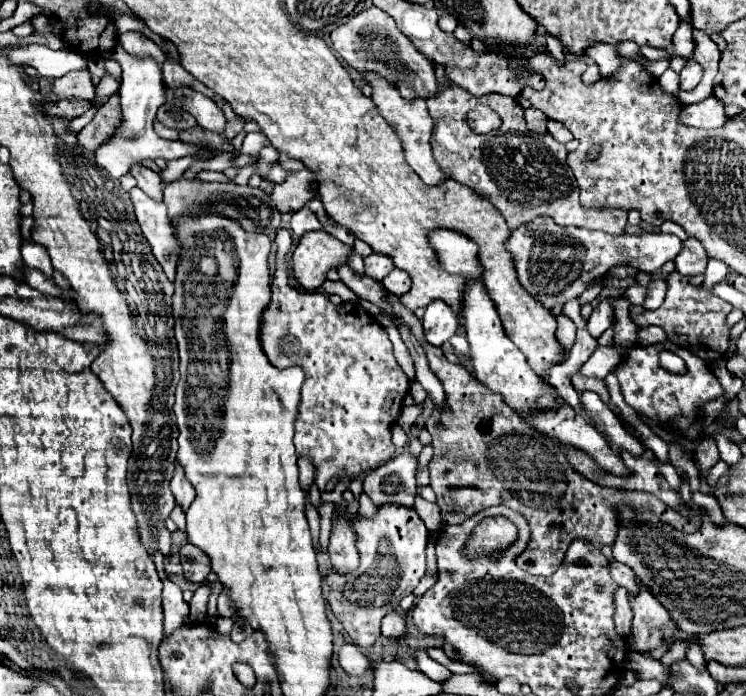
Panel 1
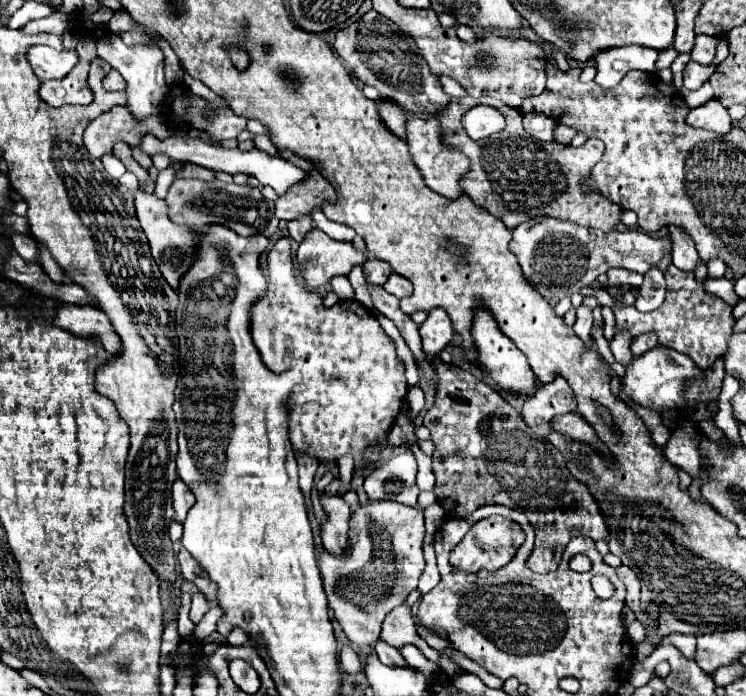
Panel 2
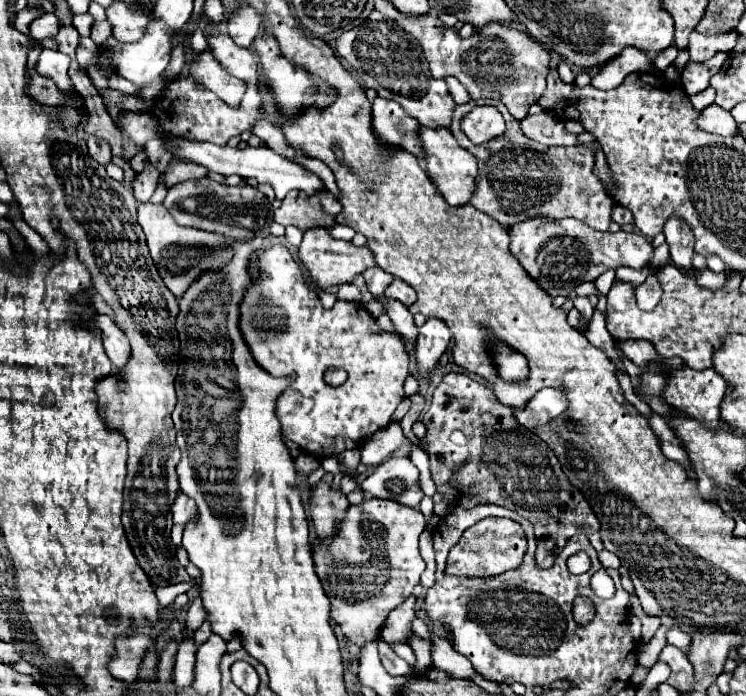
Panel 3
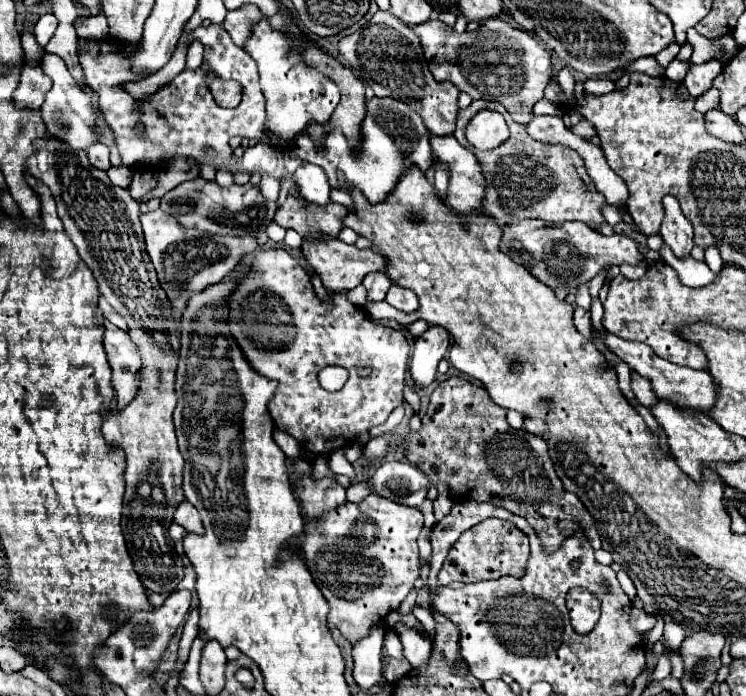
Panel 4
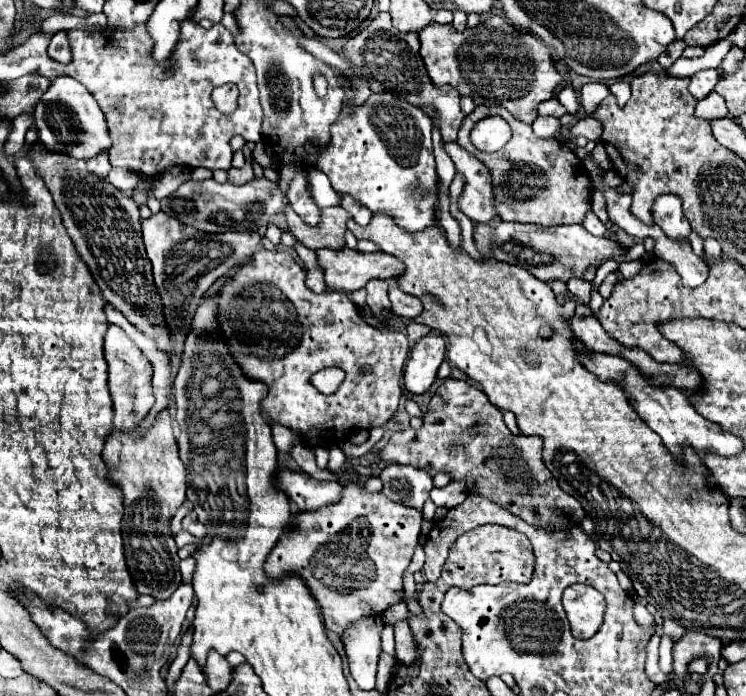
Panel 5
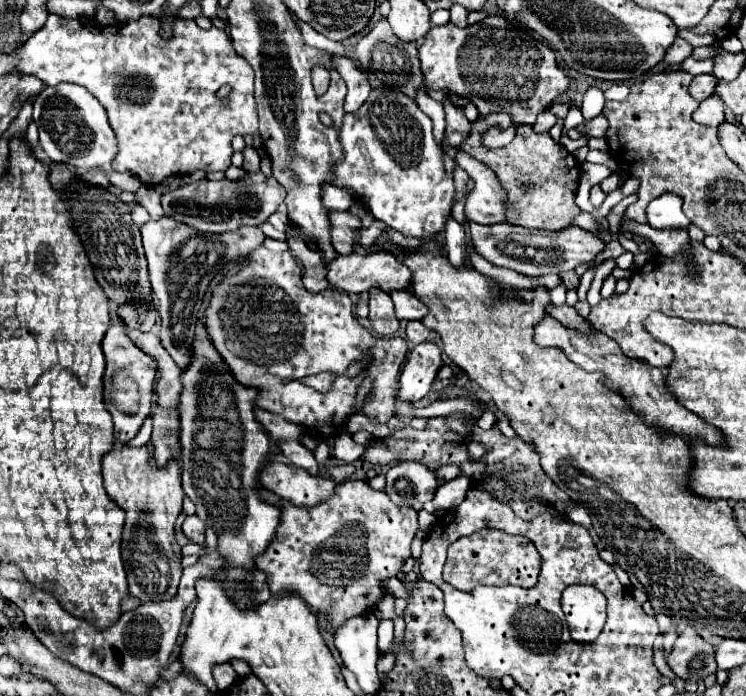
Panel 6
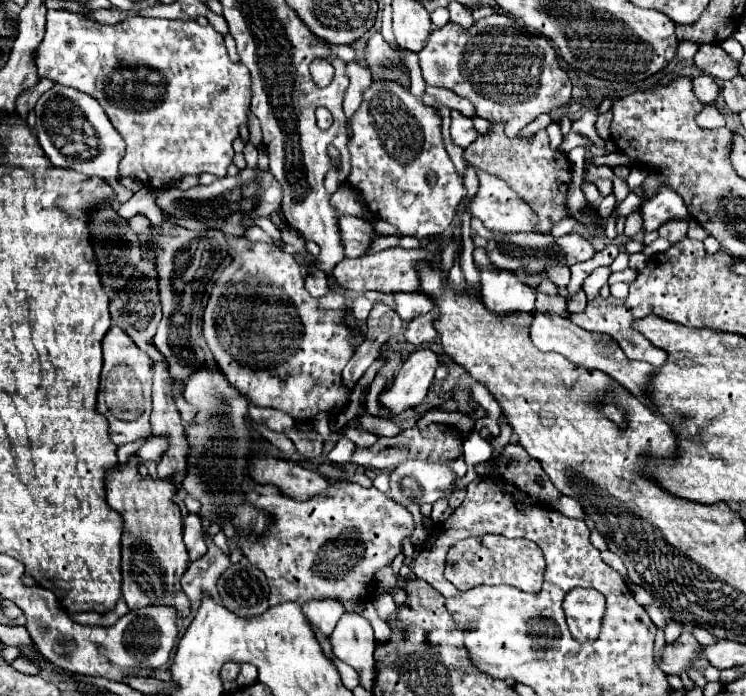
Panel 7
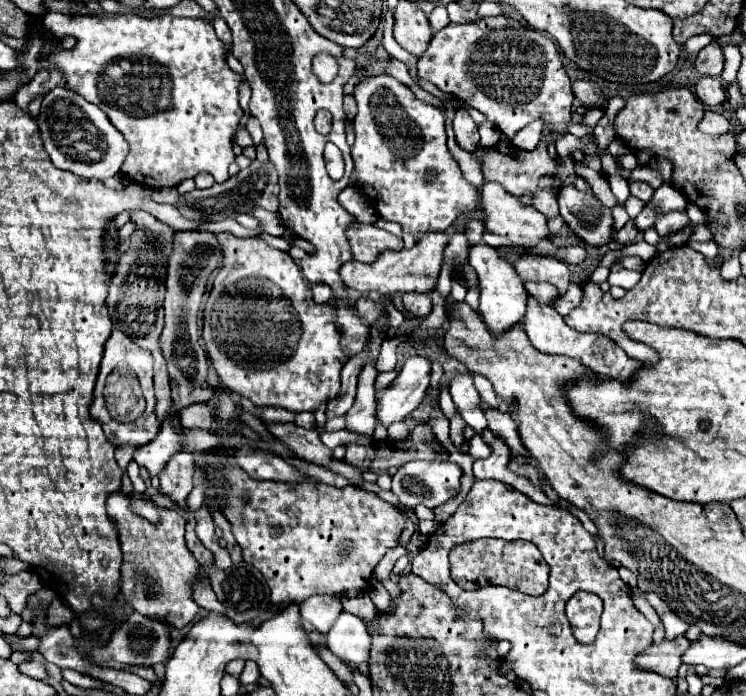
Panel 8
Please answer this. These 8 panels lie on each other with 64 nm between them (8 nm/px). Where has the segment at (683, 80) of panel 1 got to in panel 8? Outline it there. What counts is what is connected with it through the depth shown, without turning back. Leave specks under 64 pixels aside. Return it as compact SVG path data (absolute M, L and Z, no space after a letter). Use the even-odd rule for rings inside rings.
M702 76L696 86L696 96L704 106L718 106L726 100L726 92L724 92L724 80L722 78L710 78L710 76Z

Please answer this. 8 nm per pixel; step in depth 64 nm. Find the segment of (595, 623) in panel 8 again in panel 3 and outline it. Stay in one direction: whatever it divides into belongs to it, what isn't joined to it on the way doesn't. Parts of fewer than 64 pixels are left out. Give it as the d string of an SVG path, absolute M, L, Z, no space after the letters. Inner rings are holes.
M576 598L574 602L574 616L576 616L576 622L578 624L586 624L592 620L594 616L594 606L590 600L584 600L584 598Z

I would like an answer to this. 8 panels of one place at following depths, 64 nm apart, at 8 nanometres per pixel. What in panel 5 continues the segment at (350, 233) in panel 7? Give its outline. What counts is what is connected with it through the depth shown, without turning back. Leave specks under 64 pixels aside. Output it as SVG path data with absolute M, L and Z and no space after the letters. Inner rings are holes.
M288 204L284 208L284 218L288 224L288 232L292 232L304 246L316 250L316 248L344 248L344 232L346 232L346 220L350 214L342 206L332 206L320 210L320 224L316 228L308 228L296 212L292 212L292 206Z

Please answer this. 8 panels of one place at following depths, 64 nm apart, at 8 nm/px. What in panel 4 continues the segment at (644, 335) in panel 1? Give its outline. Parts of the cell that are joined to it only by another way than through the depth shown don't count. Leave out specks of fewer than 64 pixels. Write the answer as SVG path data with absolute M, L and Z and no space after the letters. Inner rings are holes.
M606 334L606 346L618 354L632 370L642 374L652 382L652 390L660 400L676 400L680 408L696 408L696 412L708 414L712 410L712 404L716 404L716 380L712 380L712 374L708 370L692 370L678 364L672 364L668 360L662 360L652 352L652 348L640 344L640 342L628 342L620 340L618 336Z

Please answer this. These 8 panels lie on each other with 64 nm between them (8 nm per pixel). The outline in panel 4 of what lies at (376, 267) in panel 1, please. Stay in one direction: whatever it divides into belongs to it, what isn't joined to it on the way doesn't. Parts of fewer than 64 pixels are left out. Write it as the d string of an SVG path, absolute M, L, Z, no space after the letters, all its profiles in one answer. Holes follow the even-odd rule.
M370 272L362 284L368 290L368 300L384 300L388 288L392 286L392 280L388 280L384 272Z

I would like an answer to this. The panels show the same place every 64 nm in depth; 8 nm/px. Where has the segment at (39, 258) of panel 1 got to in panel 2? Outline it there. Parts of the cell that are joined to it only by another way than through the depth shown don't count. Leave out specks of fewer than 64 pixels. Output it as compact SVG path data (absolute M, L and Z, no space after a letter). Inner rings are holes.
M14 232L12 234L12 242L14 242L14 248L16 248L16 252L26 260L26 262L38 262L38 244L36 244L36 240L32 238L32 236L28 236L28 234L18 234L18 232Z

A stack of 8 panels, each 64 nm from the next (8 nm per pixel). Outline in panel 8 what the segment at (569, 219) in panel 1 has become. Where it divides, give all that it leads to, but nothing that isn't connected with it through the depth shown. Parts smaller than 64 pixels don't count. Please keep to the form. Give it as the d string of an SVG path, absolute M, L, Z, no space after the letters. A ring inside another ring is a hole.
M542 136L542 140L538 142L538 146L534 150L520 150L516 148L508 138L500 138L498 144L494 146L488 146L488 148L482 148L482 146L476 146L476 150L472 152L480 162L482 162L482 174L486 180L496 180L500 182L510 194L514 196L522 196L526 192L532 194L532 200L536 206L538 212L542 212L546 216L546 220L558 216L558 188L542 188L540 186L540 180L542 178L554 178L556 174L556 168L558 168L558 158L552 158L548 154L548 148L546 148L546 136Z

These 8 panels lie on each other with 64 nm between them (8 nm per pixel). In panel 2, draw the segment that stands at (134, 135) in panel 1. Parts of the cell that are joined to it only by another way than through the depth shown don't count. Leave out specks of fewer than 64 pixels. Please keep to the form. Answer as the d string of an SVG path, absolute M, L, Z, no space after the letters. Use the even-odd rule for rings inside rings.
M108 34L108 40L98 44L98 56L106 60L114 70L122 74L126 80L126 108L136 116L136 120L144 120L152 114L158 114L170 94L170 88L164 80L164 54L156 44L150 46L126 46L118 34ZM144 134L140 144L138 144L138 150L154 156L154 154L166 154L172 162L192 162L192 164L198 164L198 166L206 166L210 170L222 170L222 172L230 172L230 174L238 174L238 172L246 172L250 176L256 176L260 180L260 184L264 186L272 186L278 194L284 194L288 186L304 180L306 172L302 168L298 168L296 164L280 158L280 156L272 156L272 154L266 154L262 150L250 150L250 152L242 152L238 148L234 150L224 150L220 146L212 146L212 144L206 144L198 138L190 138L190 136L170 136L166 140L158 140L154 138L152 134ZM108 152L108 154L104 154L102 158L102 164L104 164L104 168L106 168L106 172L114 178L114 180L118 180L124 172L126 172L126 166L122 164L122 160L118 158L118 156L114 156L114 152Z

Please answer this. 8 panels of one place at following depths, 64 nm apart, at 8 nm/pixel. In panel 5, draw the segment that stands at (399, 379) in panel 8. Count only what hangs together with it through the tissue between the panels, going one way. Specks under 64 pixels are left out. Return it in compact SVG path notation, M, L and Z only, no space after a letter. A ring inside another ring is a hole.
M428 334L420 338L406 364L404 386L410 394L424 394L436 380L438 368L446 356L446 338L444 334Z

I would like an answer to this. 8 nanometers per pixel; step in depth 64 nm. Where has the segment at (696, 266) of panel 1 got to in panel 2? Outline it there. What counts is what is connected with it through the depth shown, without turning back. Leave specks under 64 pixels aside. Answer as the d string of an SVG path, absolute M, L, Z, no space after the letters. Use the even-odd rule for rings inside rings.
M670 226L670 238L674 244L672 264L682 272L694 272L700 262L700 254L696 252L694 240L688 238L688 234L684 234L678 226Z

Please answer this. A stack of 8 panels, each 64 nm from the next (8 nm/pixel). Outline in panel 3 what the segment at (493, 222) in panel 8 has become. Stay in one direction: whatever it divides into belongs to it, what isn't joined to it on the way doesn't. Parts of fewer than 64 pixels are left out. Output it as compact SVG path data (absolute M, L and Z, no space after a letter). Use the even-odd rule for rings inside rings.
M420 124L418 140L424 148L424 156L420 156L420 162L426 170L426 174L430 176L432 184L436 186L436 190L446 198L446 202L450 206L468 204L468 200L472 196L472 188L474 188L474 178L478 174L476 158L458 146L458 142L454 140L454 136L450 134L448 128L424 128Z

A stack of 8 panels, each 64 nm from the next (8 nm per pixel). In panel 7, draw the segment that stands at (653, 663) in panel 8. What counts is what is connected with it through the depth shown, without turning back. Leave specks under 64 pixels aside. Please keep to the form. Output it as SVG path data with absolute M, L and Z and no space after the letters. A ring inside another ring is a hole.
M683 631L675 642L668 644L662 652L660 668L666 674L680 674L684 670L700 670L704 672L710 664L700 656L700 644L696 641L692 632Z

